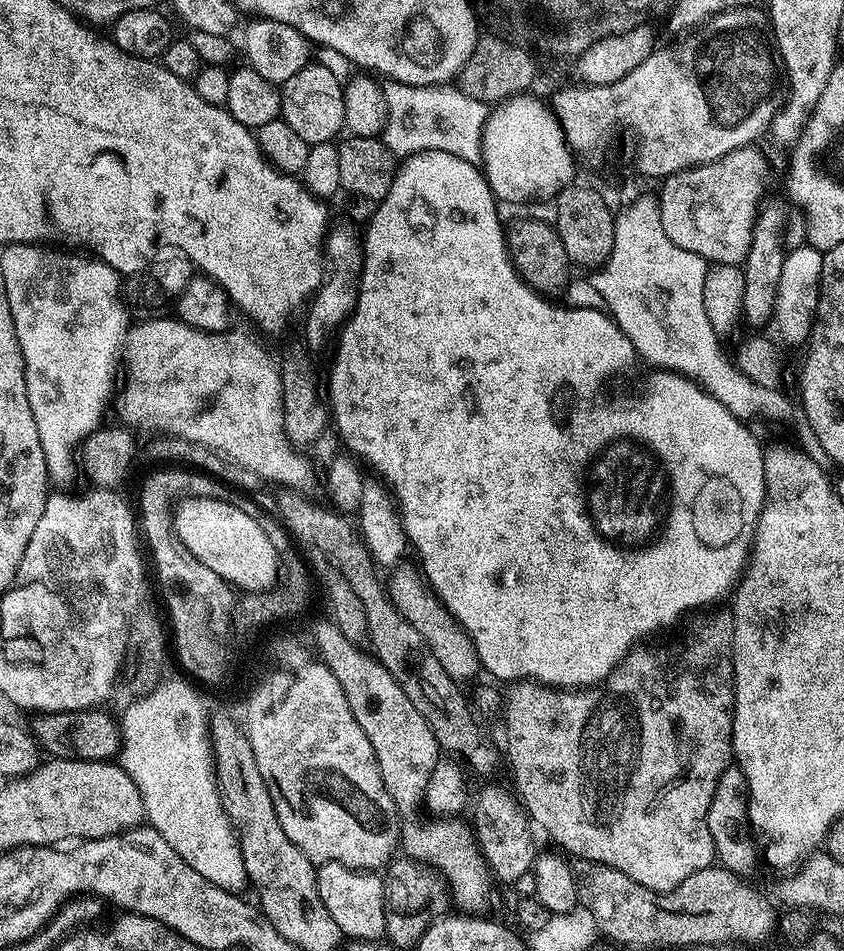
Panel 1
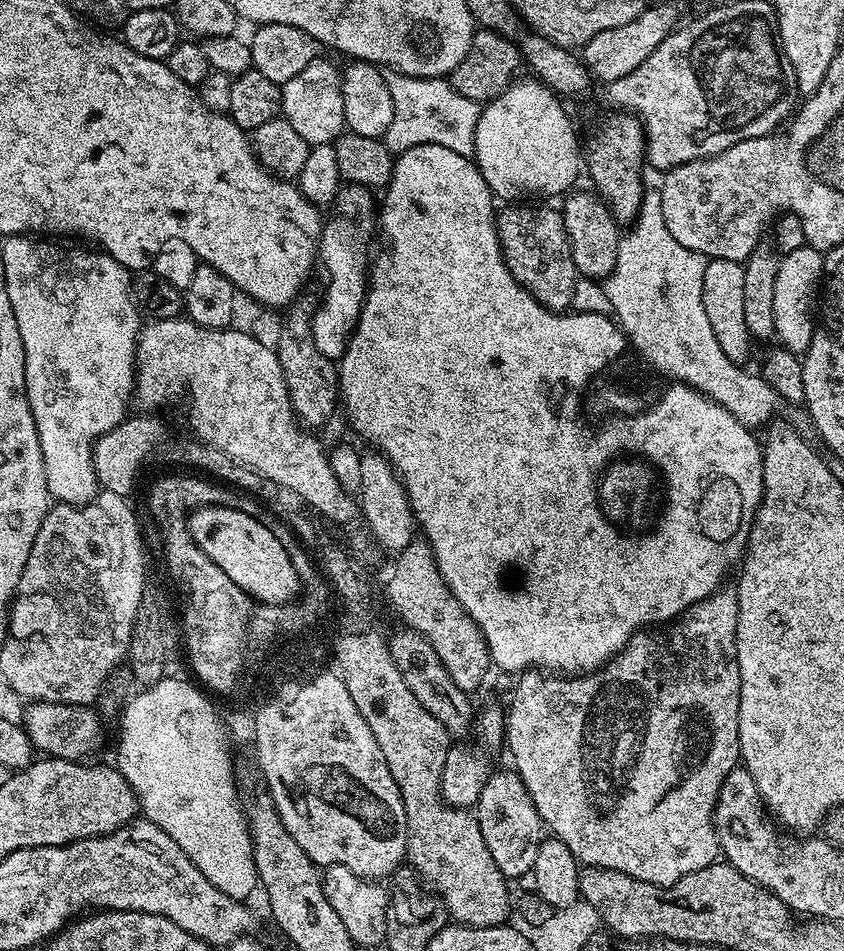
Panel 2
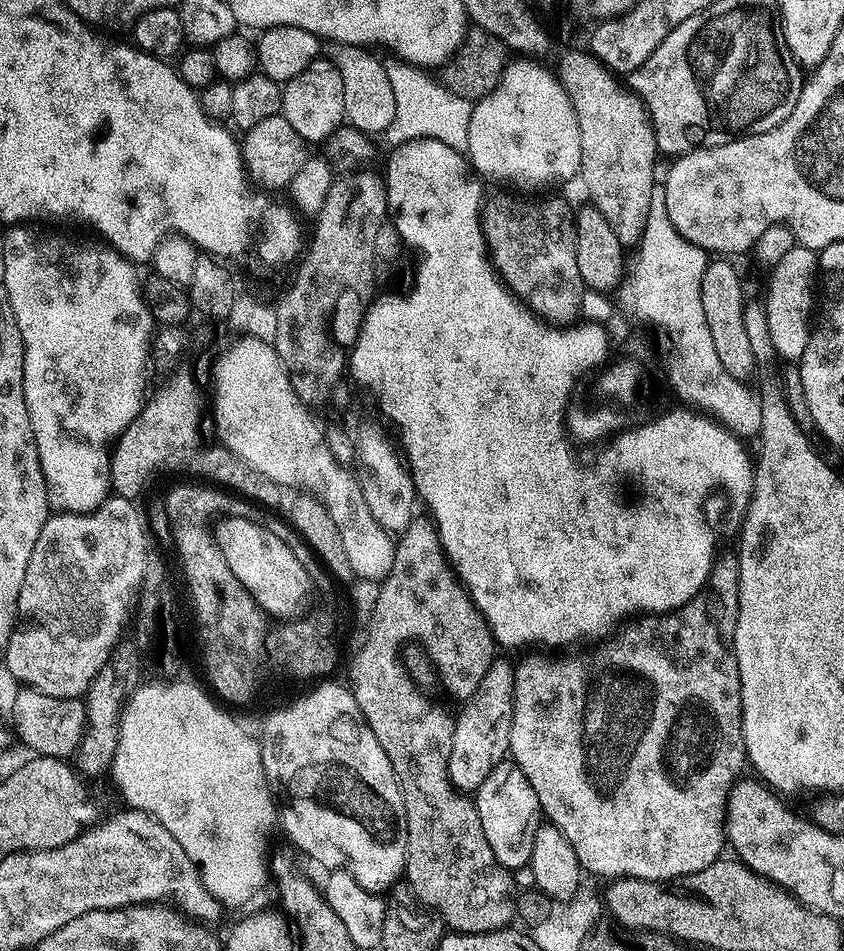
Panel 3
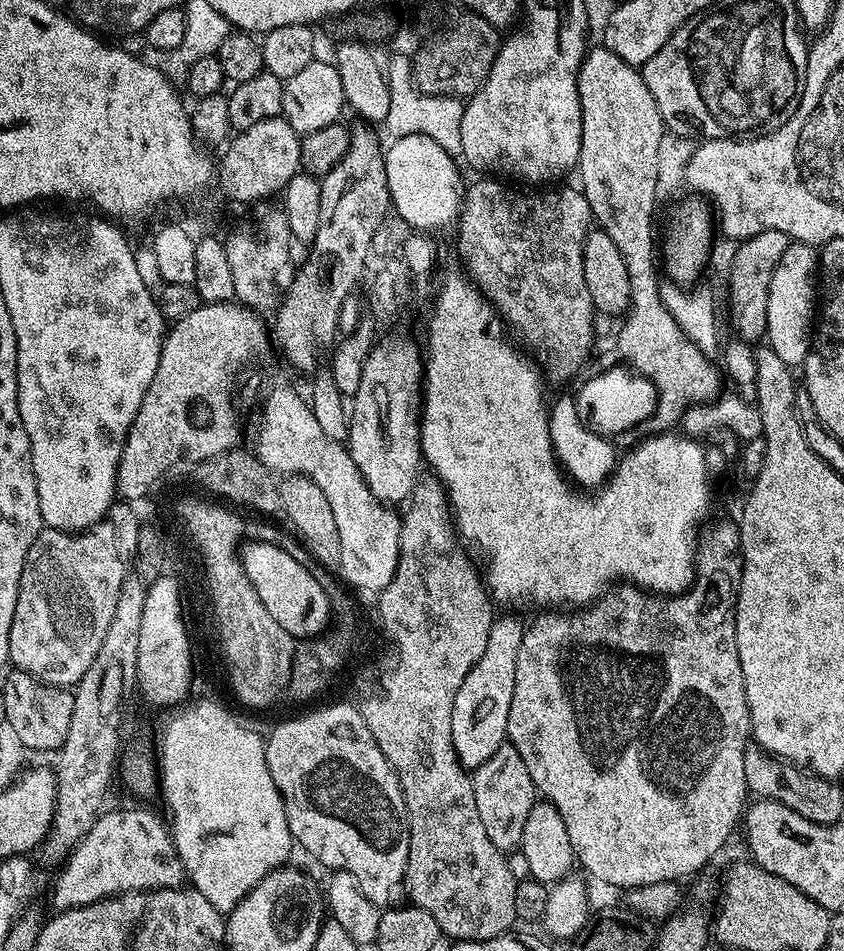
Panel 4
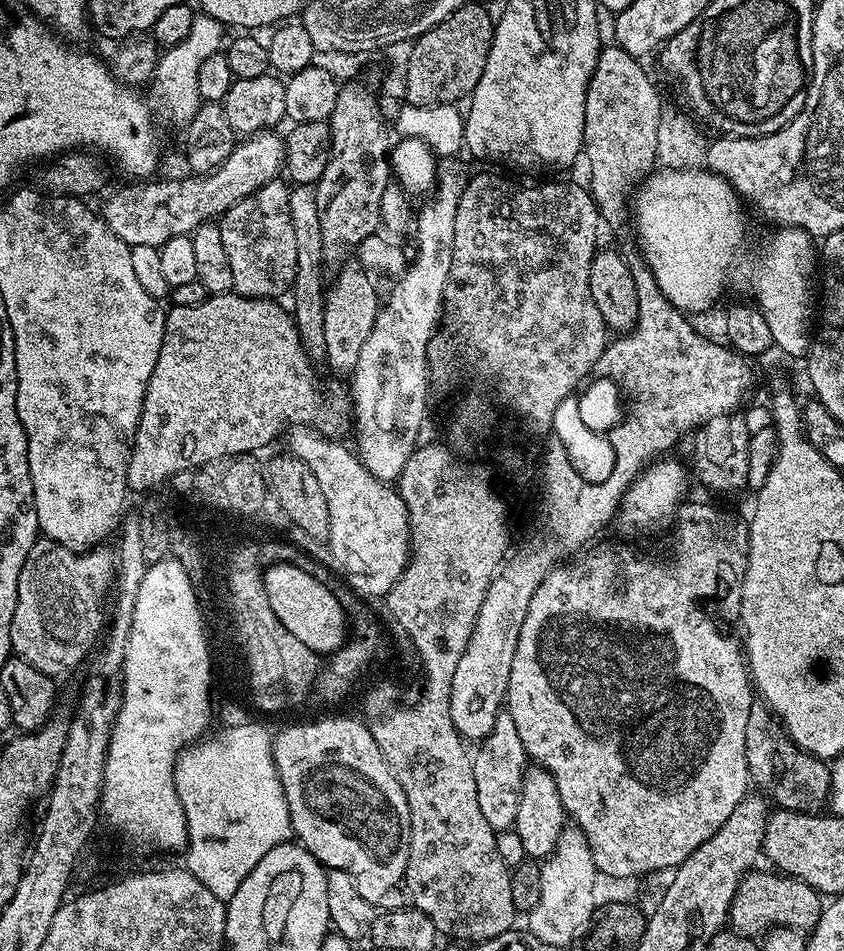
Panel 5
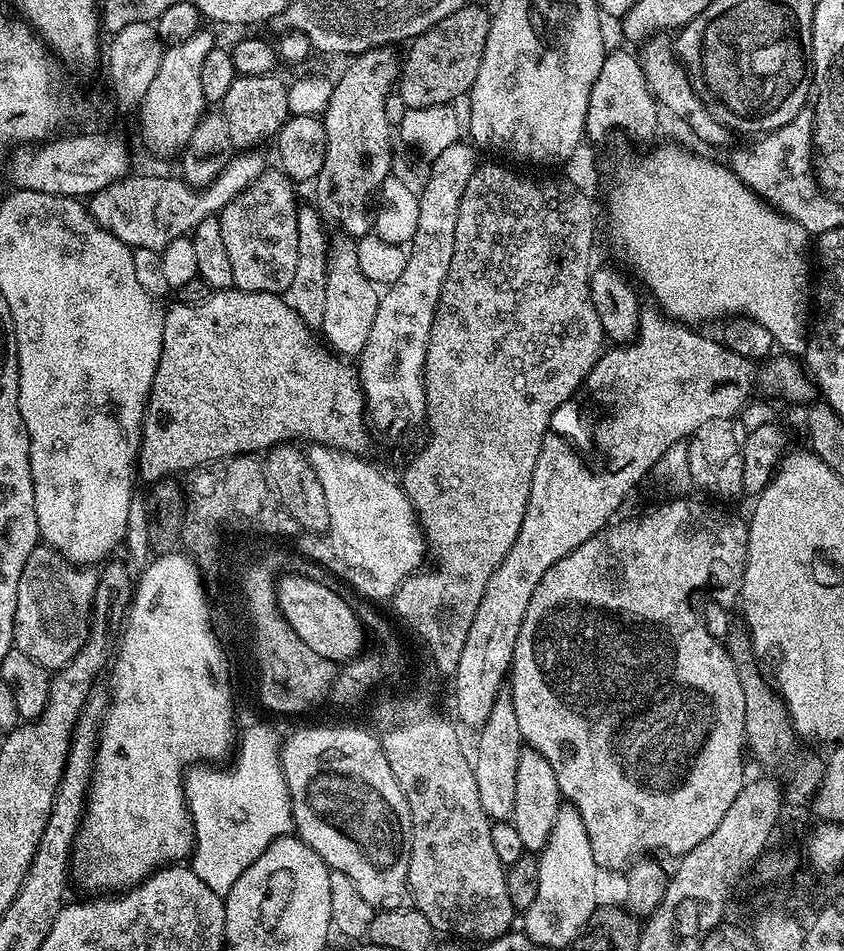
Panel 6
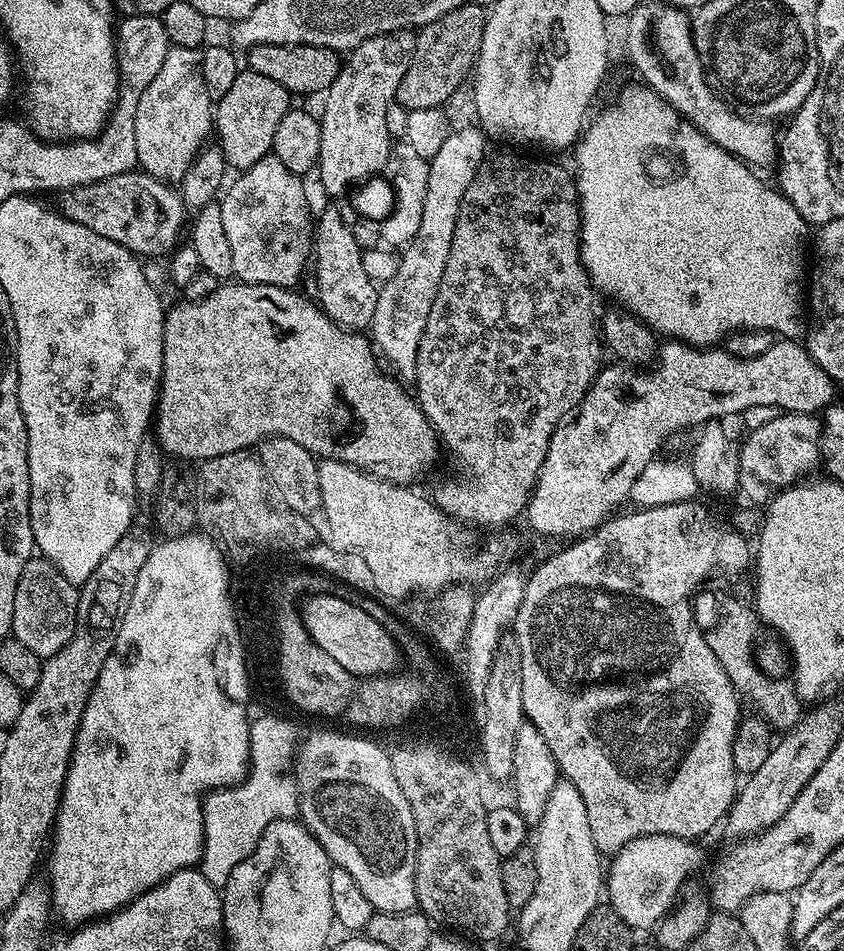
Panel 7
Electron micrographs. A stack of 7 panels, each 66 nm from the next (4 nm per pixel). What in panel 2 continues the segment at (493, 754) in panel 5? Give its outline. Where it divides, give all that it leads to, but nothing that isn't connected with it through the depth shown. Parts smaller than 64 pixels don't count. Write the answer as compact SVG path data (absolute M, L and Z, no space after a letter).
M508 770L508 772L493 771L489 775L488 781L482 786L482 794L476 799L474 815L482 830L482 839L486 841L486 846L490 849L490 858L494 858L494 866L498 866L498 870L502 870L502 874L506 878L515 878L532 870L541 841L541 833L539 834L539 832L542 832L542 821L538 810L532 804L532 799L522 782L522 778L517 772L514 770Z

